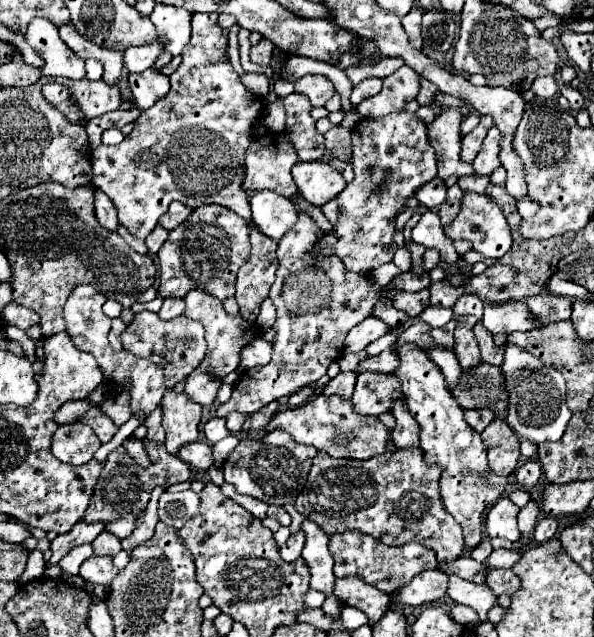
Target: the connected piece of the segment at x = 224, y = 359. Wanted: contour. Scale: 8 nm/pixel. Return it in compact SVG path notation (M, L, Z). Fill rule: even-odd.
M192 289L190 293L186 293L184 297L186 301L186 311L184 315L190 317L190 319L196 319L204 325L206 329L206 343L208 343L208 349L206 349L206 357L200 365L200 369L208 371L212 377L218 377L218 379L224 379L228 373L232 373L238 363L240 363L240 351L250 343L254 341L254 337L260 337L262 331L254 327L254 323L242 319L242 315L228 315L224 311L224 305L222 301L218 301L216 297L210 297L208 293L202 293L200 289Z

